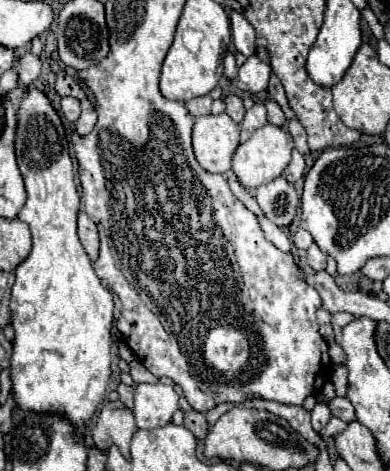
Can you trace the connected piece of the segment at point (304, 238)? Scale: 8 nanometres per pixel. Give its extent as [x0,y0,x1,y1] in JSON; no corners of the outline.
[293,229,313,249]

